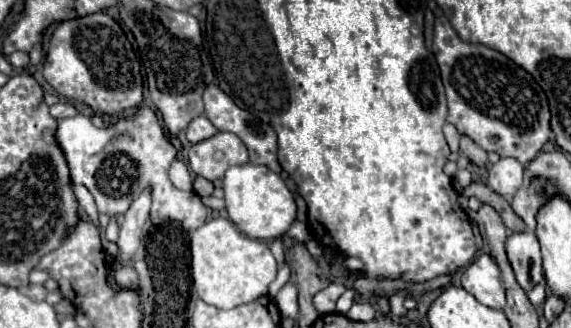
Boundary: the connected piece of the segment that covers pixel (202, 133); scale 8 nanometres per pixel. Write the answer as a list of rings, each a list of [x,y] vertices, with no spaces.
[[[204,114],[198,116],[198,118],[194,118],[194,120],[188,124],[188,128],[186,128],[186,136],[188,136],[188,140],[190,140],[192,144],[202,142],[202,140],[206,140],[206,138],[212,138],[216,132],[218,132],[218,130],[214,128],[214,124],[212,124]]]

